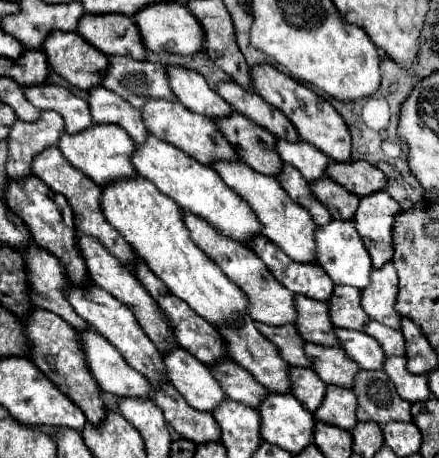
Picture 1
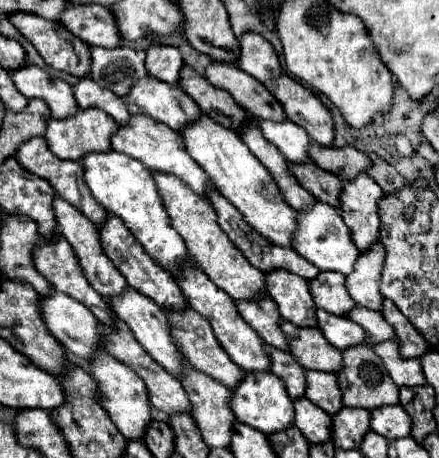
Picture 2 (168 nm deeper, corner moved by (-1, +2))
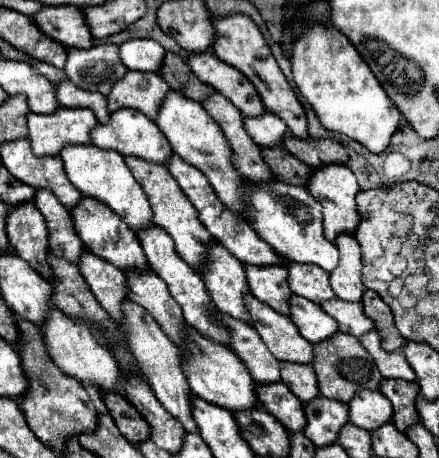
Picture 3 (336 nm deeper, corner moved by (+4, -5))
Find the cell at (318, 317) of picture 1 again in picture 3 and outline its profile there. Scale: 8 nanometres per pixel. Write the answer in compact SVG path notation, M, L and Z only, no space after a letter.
M246 268L246 280L250 284L250 292L260 302L274 308L278 314L290 316L290 296L292 290L288 288L288 268Z

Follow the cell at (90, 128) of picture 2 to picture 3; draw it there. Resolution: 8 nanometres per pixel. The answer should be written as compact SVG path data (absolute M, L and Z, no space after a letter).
M60 108L50 116L28 112L26 118L36 156L58 156L68 144L90 144L90 132L98 126L94 112L86 108Z

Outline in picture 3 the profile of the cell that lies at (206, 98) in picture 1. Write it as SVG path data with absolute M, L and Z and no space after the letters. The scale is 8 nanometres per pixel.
M128 40L120 46L120 60L136 72L158 74L164 64L166 50L156 40Z

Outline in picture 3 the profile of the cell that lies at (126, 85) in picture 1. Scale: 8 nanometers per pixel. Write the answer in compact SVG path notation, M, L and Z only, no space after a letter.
M96 44L94 48L70 48L66 76L80 88L108 96L114 84L128 72L120 60L116 44Z

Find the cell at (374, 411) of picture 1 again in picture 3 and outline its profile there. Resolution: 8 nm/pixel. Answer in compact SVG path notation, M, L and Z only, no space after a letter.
M338 332L338 336L332 336L330 340L324 340L322 344L314 346L314 370L318 376L318 386L324 398L338 400L338 402L350 402L360 390L378 390L382 382L382 374L378 372L374 360L370 354L362 348L360 340L354 340L354 336L346 336Z

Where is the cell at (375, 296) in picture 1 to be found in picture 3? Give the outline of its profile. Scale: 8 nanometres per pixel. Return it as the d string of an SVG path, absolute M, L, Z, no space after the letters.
M342 234L336 240L336 246L340 250L340 264L334 272L330 272L330 284L332 290L340 300L346 302L362 302L364 284L360 280L362 276L362 250L354 236Z

